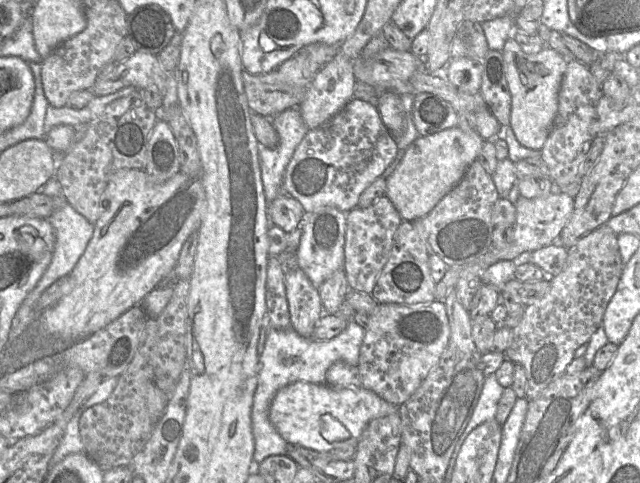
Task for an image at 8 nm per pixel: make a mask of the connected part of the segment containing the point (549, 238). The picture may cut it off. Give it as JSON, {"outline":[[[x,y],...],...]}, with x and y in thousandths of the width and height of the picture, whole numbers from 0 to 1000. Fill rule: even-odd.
{"outline":[[[867,393],[853,406],[833,412],[813,406],[805,429],[802,501],[789,516],[767,513],[734,547],[747,547],[750,555],[759,557],[781,538],[803,538],[819,522],[834,522],[845,511],[872,503],[875,484],[897,433],[897,410],[888,400]]]}

